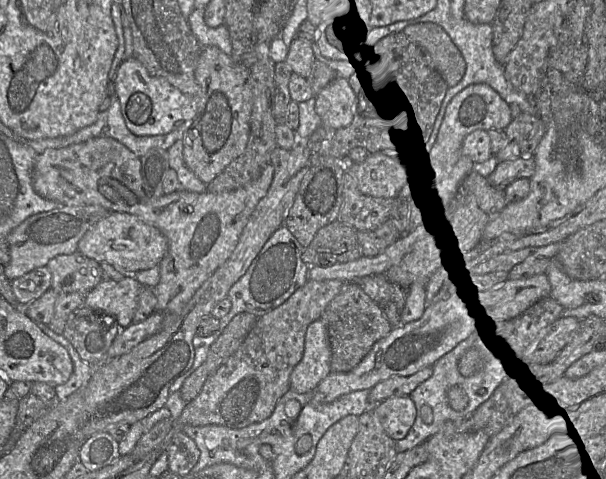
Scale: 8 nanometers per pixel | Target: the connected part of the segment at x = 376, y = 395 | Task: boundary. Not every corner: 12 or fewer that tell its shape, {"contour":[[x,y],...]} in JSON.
{"contour":[[424,367],[392,376],[370,389],[370,407],[394,396],[409,396],[432,374]]}

